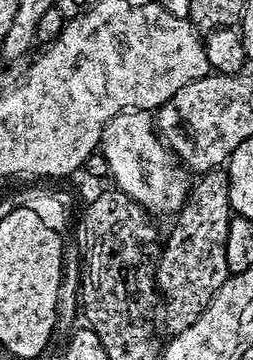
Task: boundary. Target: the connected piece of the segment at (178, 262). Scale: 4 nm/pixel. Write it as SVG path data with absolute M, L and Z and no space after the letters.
M225 167L214 168L211 172L203 172L193 181L190 194L181 212L177 213L174 229L170 237L165 237L162 245L162 257L158 259L158 291L164 297L164 320L170 334L186 330L205 312L231 274L226 257L228 246L228 226L232 209L230 206L230 174Z

